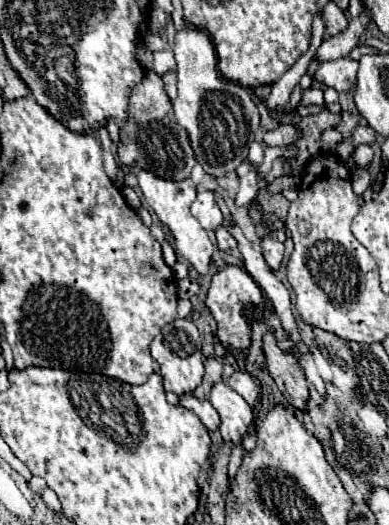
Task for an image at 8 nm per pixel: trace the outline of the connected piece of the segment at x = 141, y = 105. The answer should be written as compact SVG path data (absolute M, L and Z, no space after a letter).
M145 71L143 81L139 81L135 89L131 89L127 125L121 127L119 137L119 159L123 165L131 167L135 161L139 161L139 165L149 169L151 173L173 181L181 181L191 175L195 153L191 149L187 131L175 121L171 99L165 91L161 75L157 75L155 71Z

